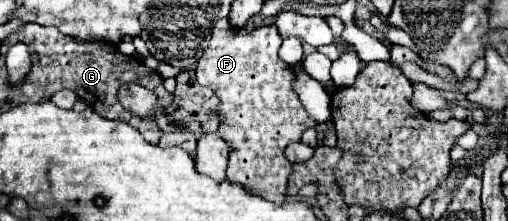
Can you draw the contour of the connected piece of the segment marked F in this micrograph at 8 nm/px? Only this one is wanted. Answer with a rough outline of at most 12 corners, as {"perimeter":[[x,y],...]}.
{"perimeter":[[226,19],[196,79],[218,99],[228,181],[286,201],[286,145],[316,121],[276,25]]}

